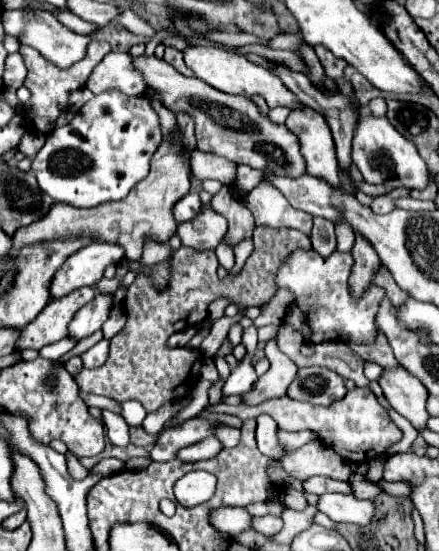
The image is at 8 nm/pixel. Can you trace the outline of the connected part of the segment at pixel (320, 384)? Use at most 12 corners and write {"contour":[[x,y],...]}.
{"contour":[[323,366],[299,370],[287,396],[329,406],[343,398],[343,376]]}

